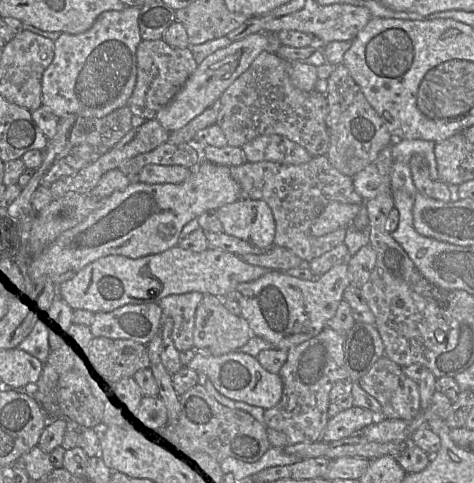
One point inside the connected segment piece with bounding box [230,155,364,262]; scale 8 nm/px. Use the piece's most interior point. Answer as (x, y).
(297, 194)

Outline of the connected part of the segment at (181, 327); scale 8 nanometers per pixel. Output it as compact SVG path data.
M188 292L166 296L159 302L164 317L173 319L172 338L179 352L194 345L196 310L203 297L200 292Z

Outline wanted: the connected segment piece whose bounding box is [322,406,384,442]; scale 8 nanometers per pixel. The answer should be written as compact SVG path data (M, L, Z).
M352 406L329 418L322 435L322 440L331 442L352 436L362 428L379 421L384 417L378 417L373 411Z

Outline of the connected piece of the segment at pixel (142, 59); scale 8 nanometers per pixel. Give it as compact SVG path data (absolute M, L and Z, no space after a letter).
M163 39L142 40L137 48L136 86L128 101L133 115L145 120L155 119L158 111L171 102L197 66L198 64L189 48L174 48Z

